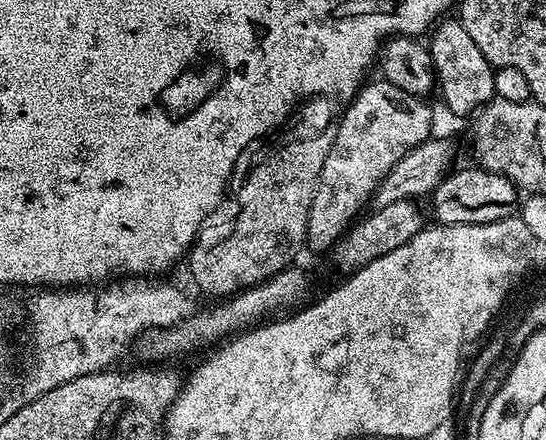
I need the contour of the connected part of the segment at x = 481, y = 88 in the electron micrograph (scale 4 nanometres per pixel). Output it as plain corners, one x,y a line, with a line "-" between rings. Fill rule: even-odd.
458,19
440,20
434,26
430,37
429,50
435,70
437,93
443,96
449,112
456,113
459,117
470,118
495,97
495,69
487,62
485,55
481,55
481,47
473,43
469,31
465,31
465,27

